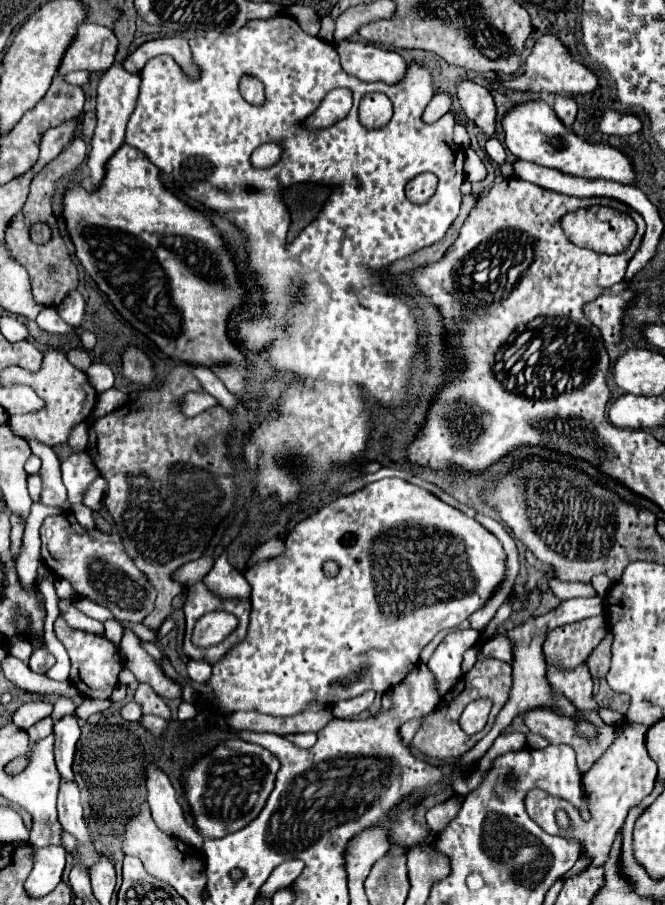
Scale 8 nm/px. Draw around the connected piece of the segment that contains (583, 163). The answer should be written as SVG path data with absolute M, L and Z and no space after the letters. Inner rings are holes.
M531 100L517 104L503 118L505 146L519 160L527 160L545 168L555 168L563 174L585 178L585 180L613 180L619 184L635 184L635 166L629 156L605 142L591 142L579 138L571 128L561 124L553 108L543 100Z

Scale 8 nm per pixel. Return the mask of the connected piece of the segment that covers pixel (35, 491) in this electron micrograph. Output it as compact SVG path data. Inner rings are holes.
M39 474L28 476L27 488L31 499L40 499L40 494L42 491L42 480Z

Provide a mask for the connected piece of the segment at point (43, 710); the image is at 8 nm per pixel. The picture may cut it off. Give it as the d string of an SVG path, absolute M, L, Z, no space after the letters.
M41 700L41 702L27 702L27 704L23 704L23 706L15 712L13 722L15 722L19 728L27 730L27 728L33 726L35 722L39 722L41 718L51 716L51 712L53 712L53 704L51 704L49 700Z

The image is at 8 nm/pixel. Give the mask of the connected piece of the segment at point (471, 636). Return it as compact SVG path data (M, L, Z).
M453 630L433 652L427 666L435 676L439 696L449 692L455 686L455 682L461 678L463 654L465 650L473 648L479 642L479 636L481 634L477 630Z

